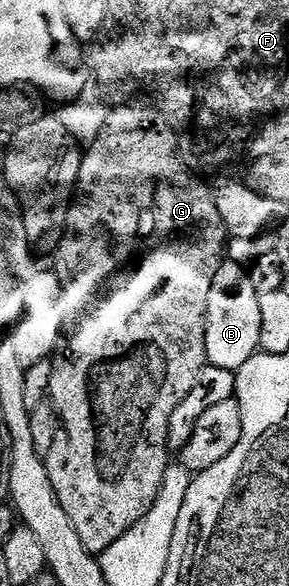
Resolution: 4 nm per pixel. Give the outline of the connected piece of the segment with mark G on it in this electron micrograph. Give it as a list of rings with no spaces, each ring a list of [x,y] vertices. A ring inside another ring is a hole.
[[[141,103],[110,108],[107,123],[103,131],[99,131],[99,139],[95,139],[92,145],[84,150],[81,159],[75,196],[65,220],[65,233],[55,250],[55,272],[63,291],[63,345],[69,350],[65,354],[62,352],[53,361],[48,400],[57,412],[59,424],[55,443],[51,443],[51,451],[44,459],[47,475],[51,475],[51,487],[55,489],[55,495],[63,511],[67,511],[71,527],[75,527],[79,539],[83,539],[83,547],[87,547],[87,551],[94,555],[100,555],[107,547],[114,545],[128,529],[135,527],[135,523],[139,523],[143,515],[147,515],[149,508],[159,500],[161,484],[171,468],[171,415],[175,415],[175,407],[179,407],[179,403],[183,403],[183,399],[191,395],[199,375],[207,368],[207,299],[211,295],[211,283],[215,283],[215,275],[219,275],[219,267],[227,260],[227,234],[223,227],[223,219],[219,219],[219,207],[215,207],[213,189],[205,185],[208,184],[190,173],[181,160],[179,138],[173,126],[165,120],[163,114]]]

